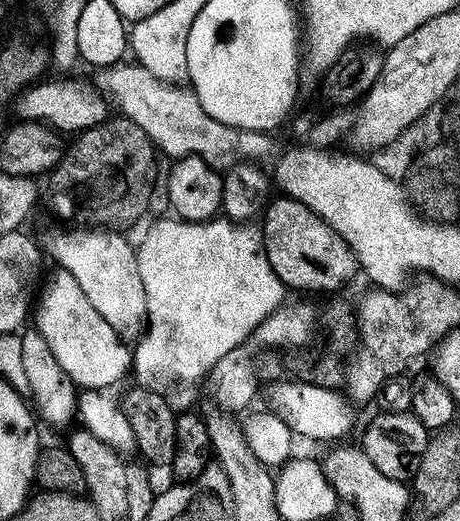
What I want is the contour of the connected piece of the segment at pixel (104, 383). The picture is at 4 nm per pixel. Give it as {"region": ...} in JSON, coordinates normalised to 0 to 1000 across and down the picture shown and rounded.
{"region":[[[124,512],[117,518],[109,530],[102,528],[78,583],[74,599],[74,608],[78,607],[76,631],[83,631],[96,645],[96,653],[104,655],[104,664],[113,670],[124,697],[130,699],[137,720],[167,743],[196,749],[237,747],[235,741],[248,739],[276,718],[287,691],[291,693],[289,678],[285,670],[280,676],[276,668],[280,662],[235,622],[226,607],[193,582],[191,568],[183,564],[165,534],[135,512]]]}

